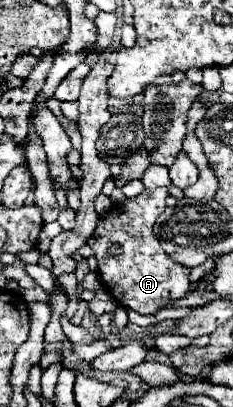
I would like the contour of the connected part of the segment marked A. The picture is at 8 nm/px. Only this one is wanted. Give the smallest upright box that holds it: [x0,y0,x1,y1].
[88,188,190,314]

